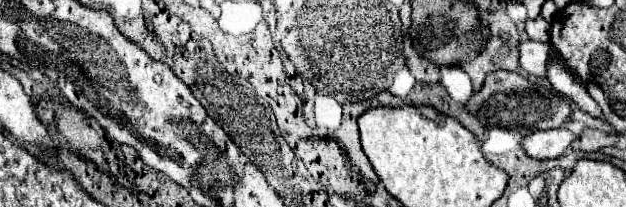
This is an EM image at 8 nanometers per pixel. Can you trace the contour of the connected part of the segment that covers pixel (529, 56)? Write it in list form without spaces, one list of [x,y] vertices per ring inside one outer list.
[[[519,42],[519,64],[525,72],[543,78],[545,76],[545,62],[547,62],[547,54],[545,54],[545,42]]]

